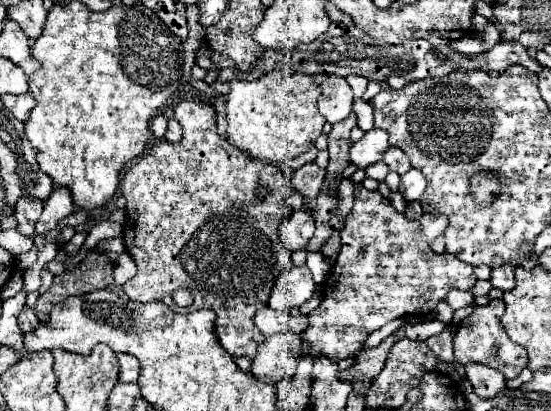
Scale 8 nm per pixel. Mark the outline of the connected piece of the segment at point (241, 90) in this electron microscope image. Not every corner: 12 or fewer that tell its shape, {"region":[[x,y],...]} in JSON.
{"region":[[310,75],[232,79],[234,147],[286,163],[326,119]]}

